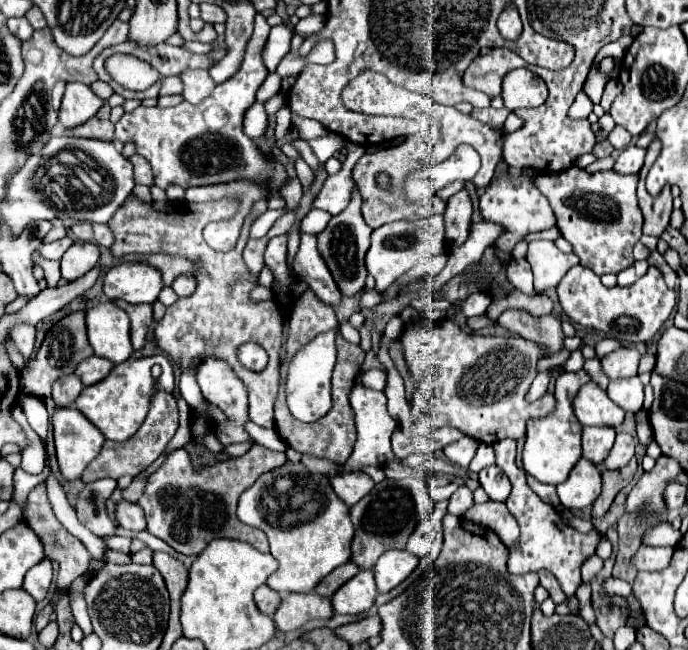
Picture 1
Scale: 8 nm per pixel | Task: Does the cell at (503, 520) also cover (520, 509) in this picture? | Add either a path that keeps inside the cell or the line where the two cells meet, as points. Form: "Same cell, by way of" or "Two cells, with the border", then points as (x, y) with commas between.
Two cells, with the border (505, 502), (511, 515), (517, 519), (521, 530), (519, 544), (516, 548), (510, 550)

